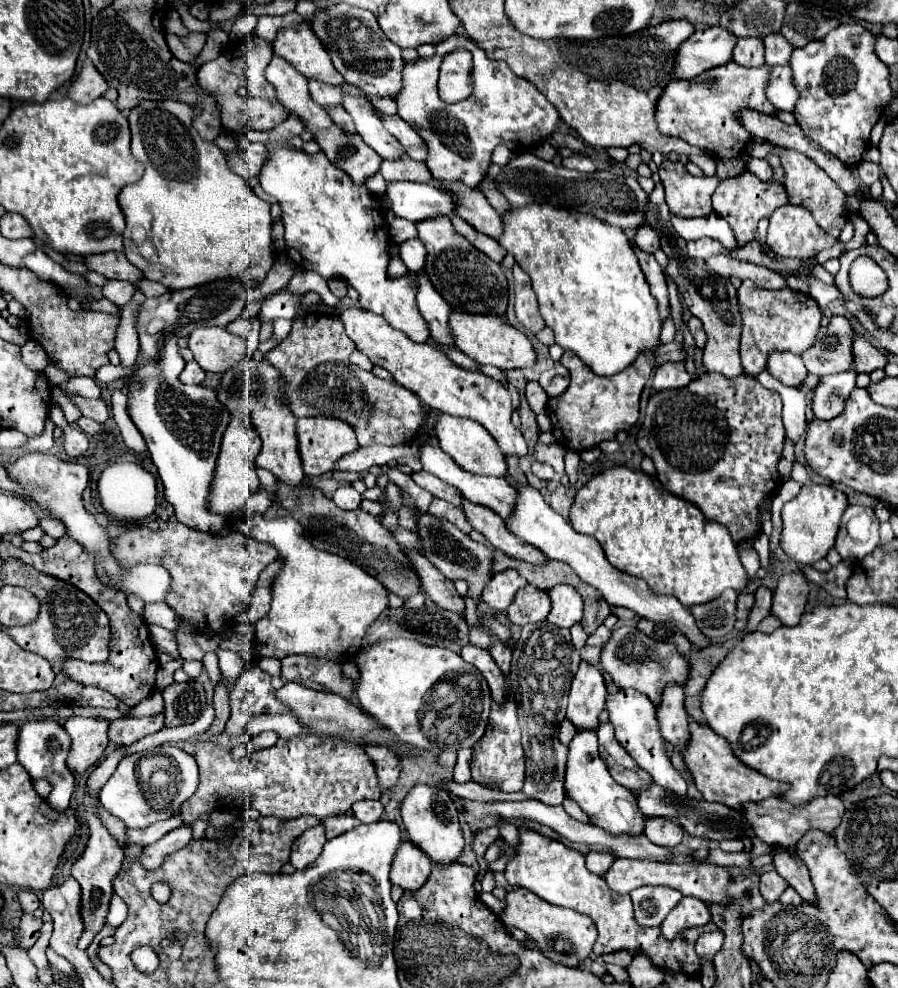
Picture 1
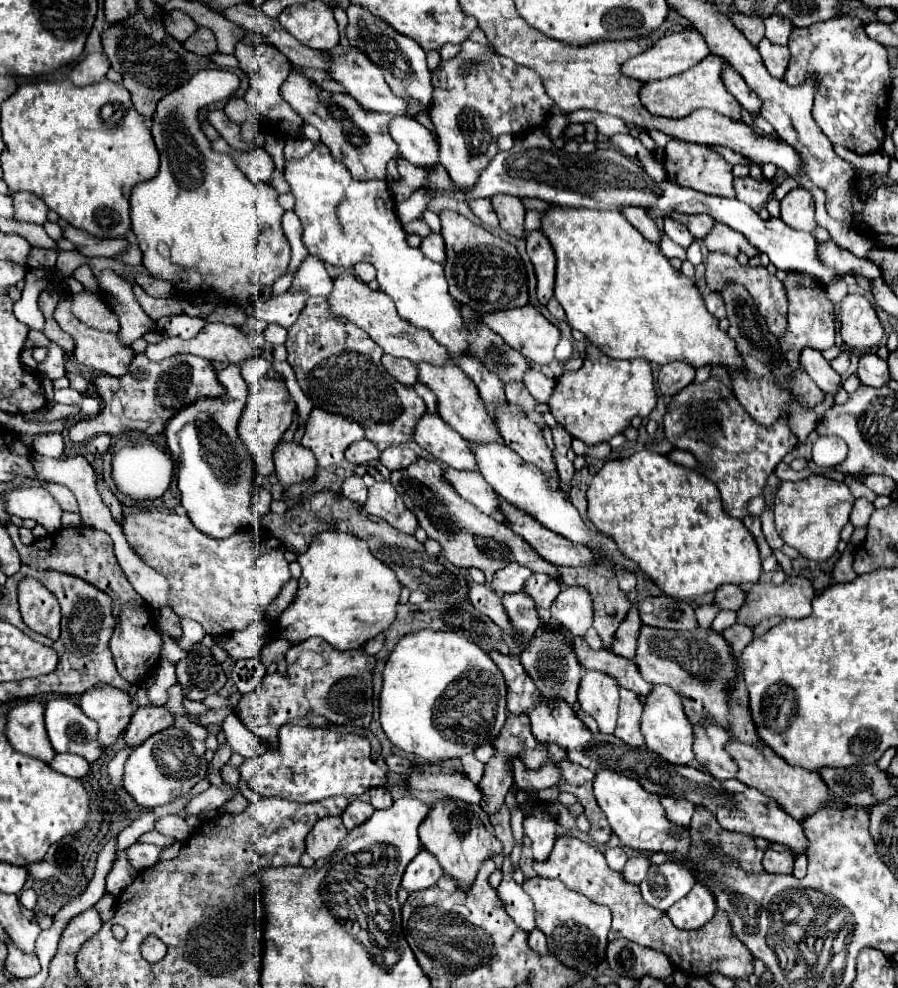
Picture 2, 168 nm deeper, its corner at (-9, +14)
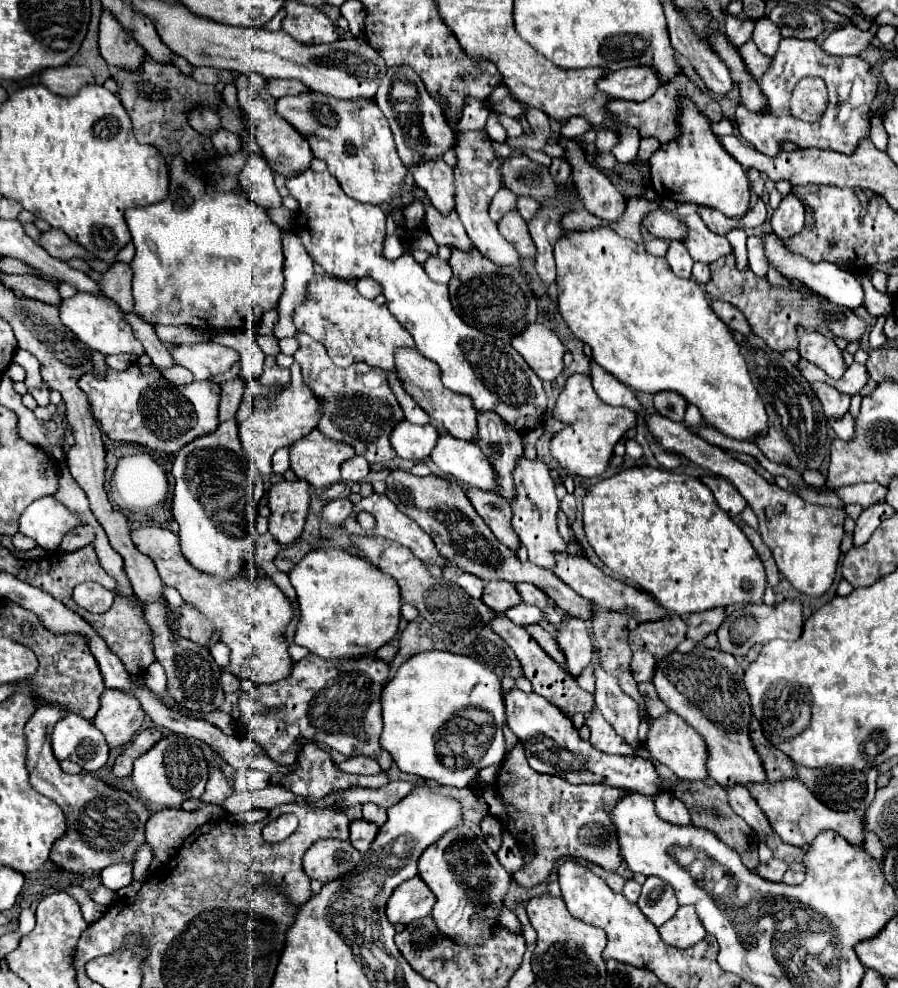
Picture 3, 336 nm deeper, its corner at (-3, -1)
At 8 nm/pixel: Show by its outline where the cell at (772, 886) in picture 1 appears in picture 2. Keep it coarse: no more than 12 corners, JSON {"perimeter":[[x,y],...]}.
{"perimeter":[[768,849],[764,871],[790,873],[794,857]]}

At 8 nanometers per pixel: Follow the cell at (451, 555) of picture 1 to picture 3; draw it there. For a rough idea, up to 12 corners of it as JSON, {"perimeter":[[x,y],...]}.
{"perimeter":[[390,472],[386,496],[460,572],[532,582],[572,616],[590,602],[520,560],[438,476]]}

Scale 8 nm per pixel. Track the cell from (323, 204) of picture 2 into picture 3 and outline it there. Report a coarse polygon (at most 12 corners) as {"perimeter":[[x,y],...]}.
{"perimeter":[[330,172],[288,178],[322,270],[374,278],[442,384],[526,432],[542,380],[466,326],[414,256],[384,258],[386,214]]}

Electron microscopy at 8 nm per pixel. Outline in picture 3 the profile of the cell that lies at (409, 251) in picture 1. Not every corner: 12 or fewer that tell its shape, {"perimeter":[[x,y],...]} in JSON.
{"perimeter":[[430,256],[424,270],[434,282],[448,284],[452,278],[448,262]]}

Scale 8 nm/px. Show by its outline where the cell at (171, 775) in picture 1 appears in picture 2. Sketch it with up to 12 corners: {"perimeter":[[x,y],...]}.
{"perimeter":[[168,727],[130,753],[124,787],[146,809],[206,779],[202,741]]}

